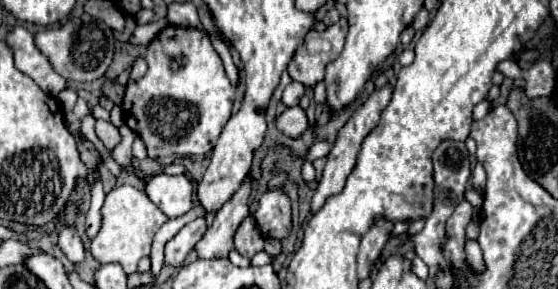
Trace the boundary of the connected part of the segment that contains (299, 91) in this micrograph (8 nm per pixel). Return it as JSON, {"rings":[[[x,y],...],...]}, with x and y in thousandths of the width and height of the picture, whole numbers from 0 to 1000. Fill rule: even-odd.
{"rings":[[[518,287],[514,301],[511,301],[511,315],[507,315],[507,356],[511,356],[511,370],[525,370],[525,363],[536,363],[536,343],[543,336],[543,322],[547,322],[547,301],[539,294],[539,287]]]}

